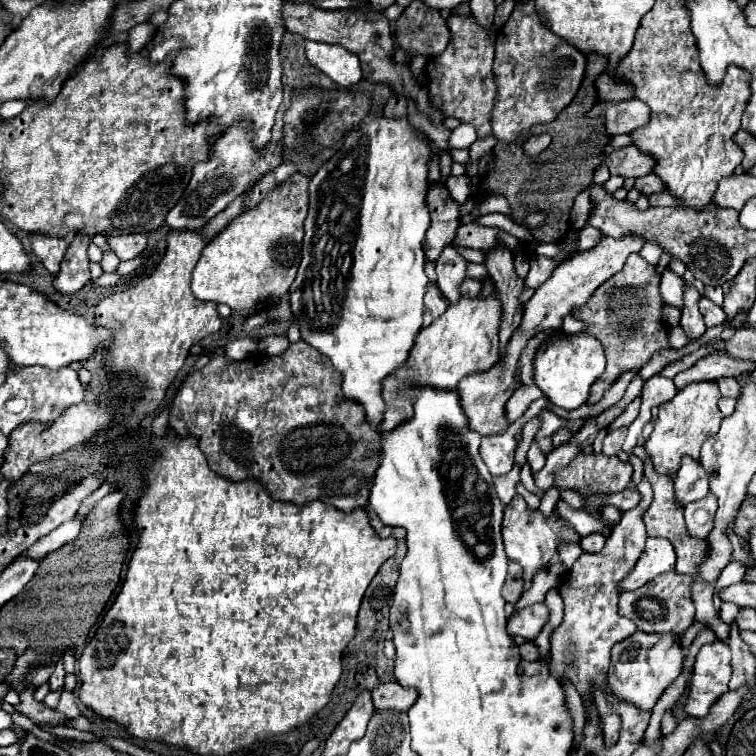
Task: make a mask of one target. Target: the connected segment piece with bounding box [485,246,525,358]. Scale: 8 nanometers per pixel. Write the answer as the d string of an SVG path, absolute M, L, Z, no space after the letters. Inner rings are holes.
M497 246L495 250L491 250L487 254L487 262L485 262L489 274L491 274L491 282L493 288L497 292L497 296L501 298L501 326L499 326L499 340L501 340L501 348L499 348L499 358L505 356L505 348L513 336L513 332L517 330L517 326L521 324L521 304L519 304L519 294L525 290L523 288L523 278L519 278L515 274L513 268L513 252L505 246Z

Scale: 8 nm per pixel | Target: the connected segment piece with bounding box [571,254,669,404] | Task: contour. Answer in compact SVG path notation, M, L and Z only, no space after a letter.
M631 254L623 266L621 272L617 272L617 276L613 276L611 280L607 280L601 288L597 288L597 292L587 300L587 304L583 304L581 308L575 308L571 314L579 320L583 320L587 324L587 332L591 336L595 336L605 350L605 358L607 358L607 370L605 376L601 378L601 384L593 386L593 400L589 400L589 404L595 404L601 400L601 396L605 394L605 390L627 370L631 368L641 368L659 348L669 348L669 340L667 340L667 328L661 320L661 310L665 306L665 302L659 296L659 282L661 278L655 274L655 266L647 264L639 254Z

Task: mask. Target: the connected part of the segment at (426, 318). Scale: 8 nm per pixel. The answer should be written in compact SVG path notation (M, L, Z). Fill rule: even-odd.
M429 284L427 286L427 294L425 294L425 314L423 314L423 328L429 326L433 320L437 320L441 316L441 312L445 312L445 300L439 292L437 286Z

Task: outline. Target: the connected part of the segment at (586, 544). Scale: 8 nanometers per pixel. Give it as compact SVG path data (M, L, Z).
M593 532L593 534L585 536L585 538L581 538L579 544L581 544L581 548L585 552L601 552L601 548L605 546L605 536L599 534L599 532Z

